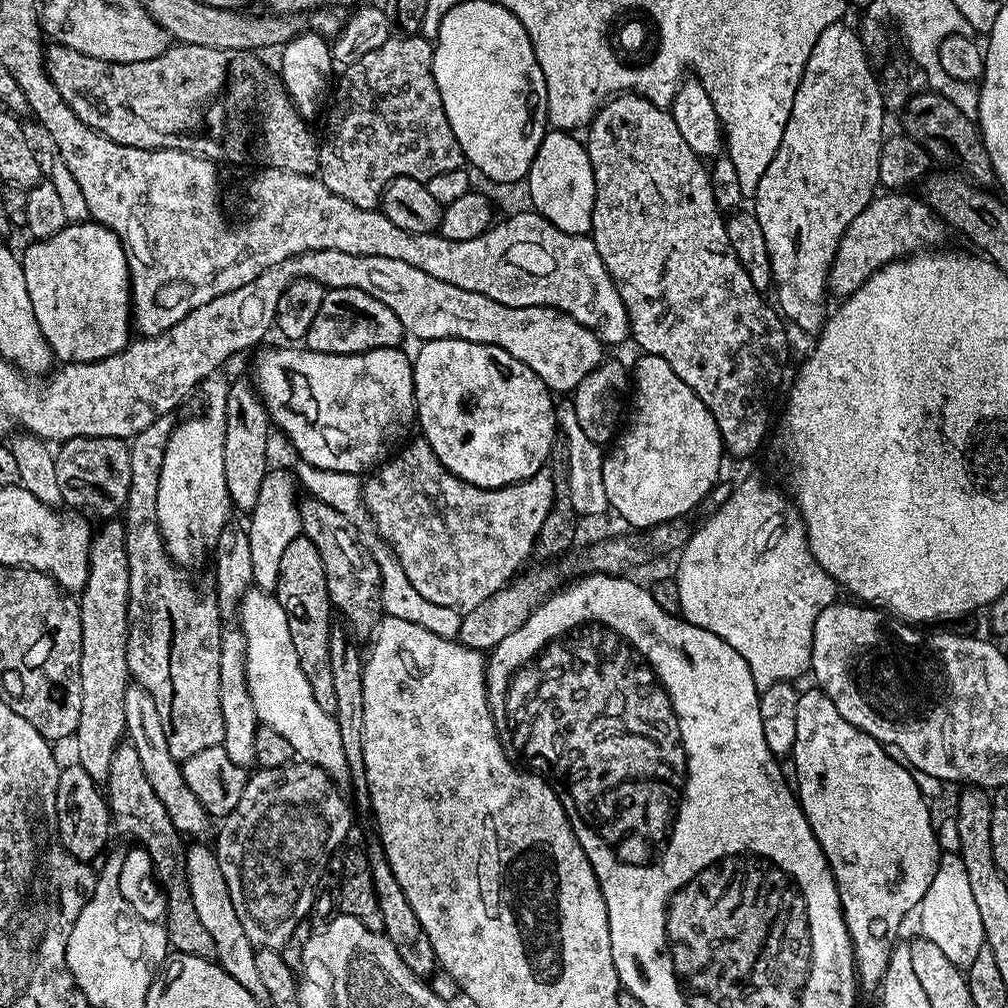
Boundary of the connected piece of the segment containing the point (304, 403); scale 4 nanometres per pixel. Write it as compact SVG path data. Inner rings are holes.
M300 346L284 347L288 348L268 348L257 358L254 384L271 423L284 431L303 463L322 470L368 474L389 459L397 445L409 439L408 431L416 420L416 391L412 360L404 357L399 347L375 348L349 356L309 352Z

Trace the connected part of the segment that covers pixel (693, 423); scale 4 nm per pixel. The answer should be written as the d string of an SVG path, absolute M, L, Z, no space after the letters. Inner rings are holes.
M647 354L639 358L641 360L636 364L636 372L634 368L636 405L633 408L631 405L626 431L617 435L607 449L602 466L602 482L606 486L609 509L613 513L616 511L630 527L647 530L667 520L687 517L691 508L698 507L704 499L707 501L721 479L720 459L725 459L726 453L710 410L702 398L698 398L698 394L694 394L694 390L690 390L690 386L686 386L686 382L682 382L674 370L670 370L670 362L666 362L666 358Z

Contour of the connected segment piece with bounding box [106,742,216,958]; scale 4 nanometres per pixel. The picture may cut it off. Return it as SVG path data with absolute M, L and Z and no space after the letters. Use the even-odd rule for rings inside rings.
M122 742L116 747L106 781L106 799L115 825L117 822L126 835L133 836L135 843L144 848L152 860L154 876L168 899L162 923L168 931L169 945L182 956L215 957L214 941L202 924L191 896L186 844L180 841L183 840L182 833L176 829L174 822L170 822L170 814L166 814L166 806L162 806L158 794L154 794L154 786L150 786L150 778L146 778L146 770L142 770L138 750L134 750L130 742Z

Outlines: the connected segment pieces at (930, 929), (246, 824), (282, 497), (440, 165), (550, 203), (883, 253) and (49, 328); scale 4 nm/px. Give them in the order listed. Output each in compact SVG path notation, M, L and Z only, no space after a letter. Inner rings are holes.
M945 851L940 858L934 880L927 887L926 894L918 905L921 935L932 942L961 970L966 970L984 948L984 931L974 894L971 893L970 878L959 853Z
M293 762L283 768L260 768L248 777L242 798L219 825L214 851L222 877L230 892L234 911L252 945L257 949L283 949L296 927L309 919L320 875L329 867L328 859L352 828L352 812L335 780L319 766Z
M269 471L262 482L262 490L258 494L258 502L250 514L252 521L247 521L248 541L250 542L250 562L252 563L252 582L257 589L275 589L280 577L282 554L286 554L286 546L301 535L300 509L294 500L294 480L284 472Z
M396 34L386 42L382 42L382 46L378 46L378 50L358 58L358 62L349 64L343 69L344 77L341 78L340 85L338 85L338 80L334 88L336 101L333 102L332 113L328 116L328 137L325 140L323 137L322 143L319 145L320 166L318 169L319 180L334 194L338 194L338 198L346 198L346 202L354 202L354 206L359 208L375 209L381 203L384 189L388 187L388 183L394 178L409 176L415 180L427 182L438 174L446 174L446 170L458 170L465 167L464 151L462 146L458 146L458 138L454 138L454 130L450 130L450 122L446 118L446 110L442 106L442 94L438 90L438 82L434 82L434 70L432 69L433 47L433 41L428 40L421 34Z
M568 130L545 131L542 142L538 146L538 154L534 154L534 162L526 177L528 196L532 199L531 207L550 221L558 230L575 236L587 236L592 230L592 211L596 197L594 170L590 166L587 147L575 140L573 133Z
M888 190L873 196L872 201L846 226L836 257L828 271L827 291L847 298L858 291L876 272L909 254L936 246L946 233L945 225L919 195L907 196L904 190ZM883 194L885 196L883 196Z
M70 222L66 227L45 240L37 240L29 243L29 248L22 252L22 263L26 274L26 290L30 290L30 303L34 305L34 318L38 318L38 326L42 326L42 334L52 348L52 355L57 361L70 364L89 364L95 360L101 360L107 356L118 354L127 348L130 343L128 336L128 324L130 328L130 305L132 293L130 291L130 277L128 274L128 254L124 251L119 236L116 236L104 224L95 222Z

